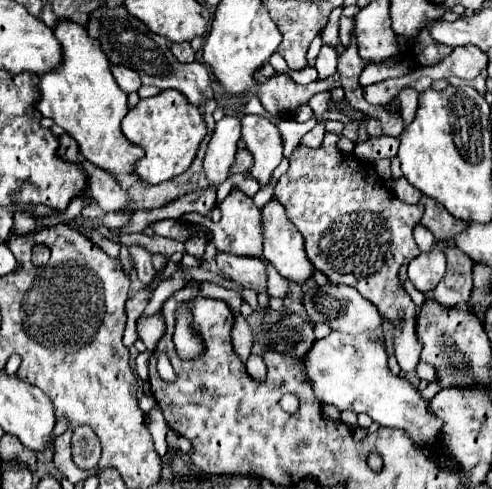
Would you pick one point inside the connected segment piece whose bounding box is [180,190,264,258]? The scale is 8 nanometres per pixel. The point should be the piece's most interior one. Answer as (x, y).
(239, 231)

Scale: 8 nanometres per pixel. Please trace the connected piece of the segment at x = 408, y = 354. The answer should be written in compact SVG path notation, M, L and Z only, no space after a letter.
M346 124L340 134L326 132L326 138L318 150L298 146L290 156L290 168L284 176L280 176L274 194L286 208L288 220L300 230L306 244L306 254L316 270L326 274L334 284L346 284L356 288L364 298L368 298L378 310L382 318L388 318L396 326L394 334L394 352L402 372L412 372L420 360L420 340L416 338L416 306L412 298L406 294L404 284L398 278L400 266L408 264L412 258L420 254L412 230L420 222L424 214L424 204L404 204L388 190L386 182L376 174L372 162L358 160L354 154L344 154L338 150L338 142L348 138L356 144L358 140L358 124Z

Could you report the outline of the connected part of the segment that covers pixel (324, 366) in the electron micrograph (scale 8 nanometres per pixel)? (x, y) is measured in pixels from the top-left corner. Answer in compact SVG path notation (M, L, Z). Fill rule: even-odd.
M330 332L330 336L318 340L312 346L312 350L304 358L304 364L306 374L312 378L314 394L322 404L332 404L340 410L354 410L356 414L368 414L376 424L384 428L400 428L410 436L414 446L432 452L434 462L440 470L458 472L458 464L450 456L446 456L446 452L440 450L440 418L430 412L428 400L422 398L420 392L406 378L394 376L390 372L384 344L372 342L368 334L352 338L340 336L338 332Z

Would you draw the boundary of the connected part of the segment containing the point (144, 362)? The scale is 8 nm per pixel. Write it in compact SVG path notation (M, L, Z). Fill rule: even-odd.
M148 351L139 353L136 358L136 372L142 380L148 379L148 360L151 353Z

